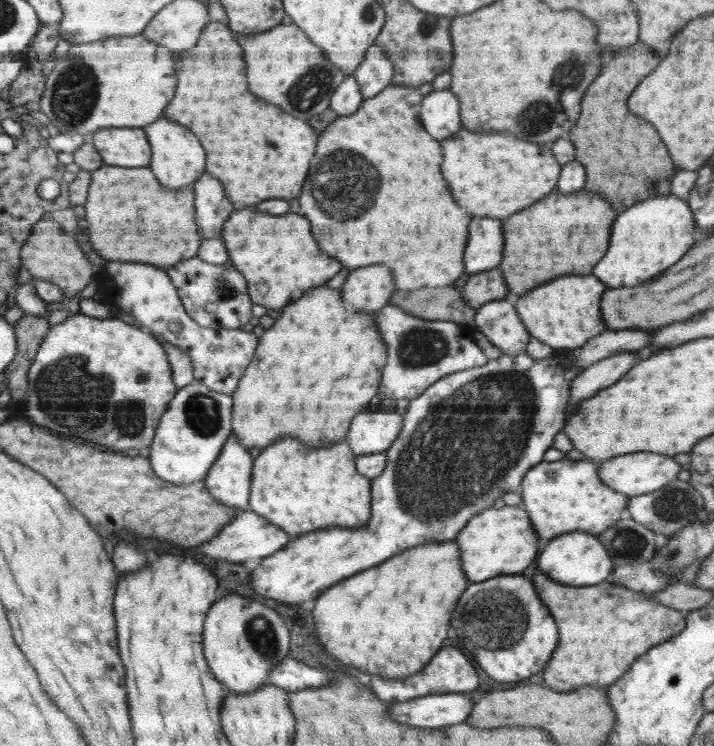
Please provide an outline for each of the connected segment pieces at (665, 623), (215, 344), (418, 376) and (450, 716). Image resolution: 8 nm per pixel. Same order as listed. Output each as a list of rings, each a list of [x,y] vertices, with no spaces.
[[[535,572],[531,582],[544,606],[548,606],[560,630],[560,642],[542,674],[542,684],[558,692],[576,691],[584,685],[611,688],[616,680],[628,672],[631,664],[639,656],[644,655],[653,646],[661,645],[680,634],[685,628],[685,615],[680,611],[653,600],[643,591],[630,590],[620,584],[605,581],[588,587],[573,587],[558,584],[545,576],[544,572]]]
[[[110,262],[108,274],[112,276],[112,288],[116,290],[116,306],[132,315],[137,326],[144,331],[187,352],[193,367],[194,381],[228,395],[236,390],[259,342],[249,327],[216,329],[200,326],[188,316],[164,268],[140,262]]]
[[[386,305],[375,313],[376,327],[388,347],[388,363],[382,372],[378,396],[382,399],[420,396],[440,378],[468,368],[482,367],[489,362],[484,351],[476,345],[470,329],[452,321],[429,321],[414,316],[396,305]]]
[[[449,692],[392,704],[388,712],[392,712],[392,718],[402,724],[440,728],[464,723],[470,716],[474,704],[476,700],[468,694]]]

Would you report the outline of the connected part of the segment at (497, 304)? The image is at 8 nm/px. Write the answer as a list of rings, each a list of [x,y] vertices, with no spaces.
[[[512,298],[490,301],[483,304],[475,314],[475,320],[471,328],[479,329],[488,340],[498,346],[501,352],[514,356],[526,352],[526,345],[530,340],[530,333],[518,316]]]

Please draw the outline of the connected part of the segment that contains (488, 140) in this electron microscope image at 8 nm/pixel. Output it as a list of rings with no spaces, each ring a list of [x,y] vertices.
[[[460,130],[440,144],[444,150],[442,174],[452,190],[452,196],[474,216],[502,220],[522,208],[528,208],[554,190],[562,168],[548,146],[524,142],[508,132],[476,134]]]

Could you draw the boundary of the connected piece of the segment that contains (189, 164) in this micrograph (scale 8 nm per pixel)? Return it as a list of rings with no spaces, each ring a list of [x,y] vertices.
[[[158,118],[143,129],[151,148],[150,170],[164,186],[182,188],[196,182],[204,174],[206,152],[200,146],[198,138],[192,132],[188,132],[188,128],[184,128],[182,124],[170,122],[168,118]]]

